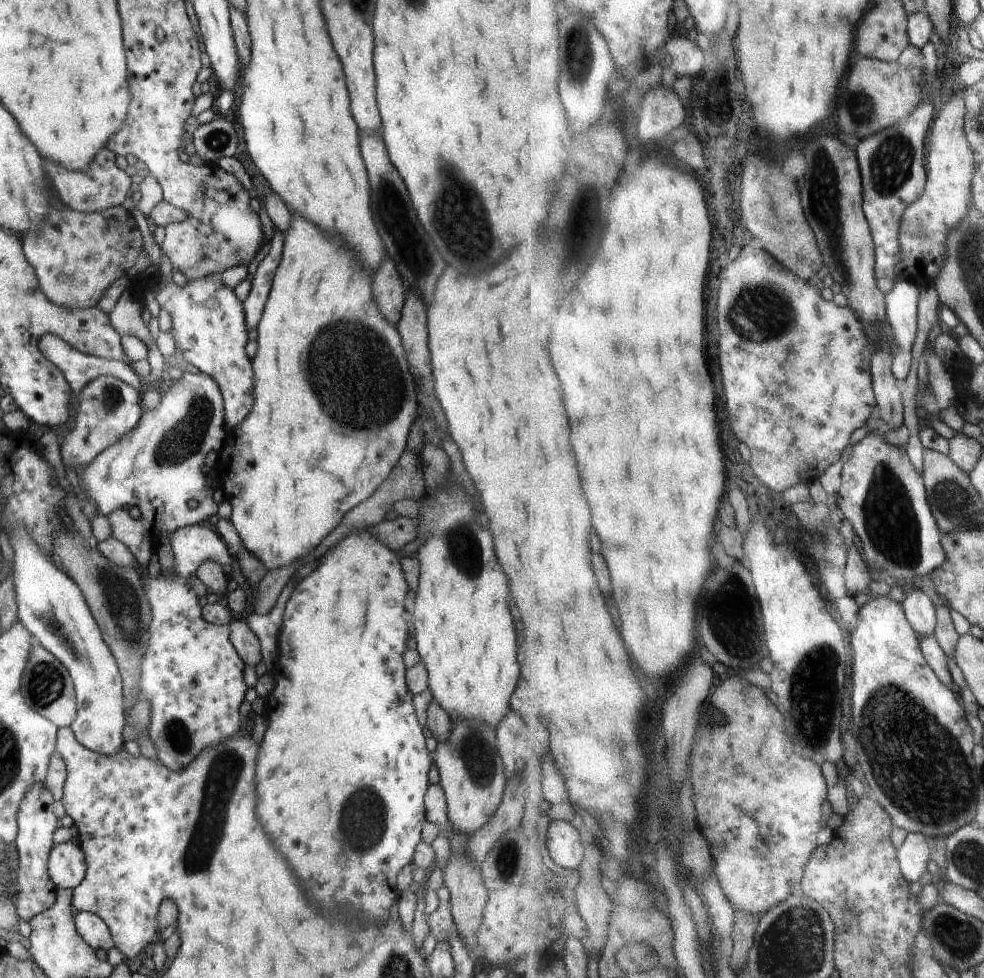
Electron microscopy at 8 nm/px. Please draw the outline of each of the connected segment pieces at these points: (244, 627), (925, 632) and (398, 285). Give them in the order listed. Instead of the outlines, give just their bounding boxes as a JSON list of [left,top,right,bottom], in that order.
[[230,618,262,668],[903,583,937,638],[372,254,405,328]]

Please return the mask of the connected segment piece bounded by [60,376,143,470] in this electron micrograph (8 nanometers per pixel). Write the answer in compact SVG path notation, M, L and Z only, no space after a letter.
M116 377L95 378L80 392L75 413L76 424L74 430L64 436L64 442L60 446L61 458L70 470L75 470L80 464L91 463L103 450L116 444L130 430L134 430L142 413L141 394L132 386Z

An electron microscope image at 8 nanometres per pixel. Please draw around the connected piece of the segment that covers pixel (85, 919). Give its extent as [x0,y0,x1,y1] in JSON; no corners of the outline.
[74,912,114,953]

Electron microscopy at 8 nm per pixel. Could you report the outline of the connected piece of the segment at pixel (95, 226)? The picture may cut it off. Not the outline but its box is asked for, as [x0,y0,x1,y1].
[22,190,144,309]

